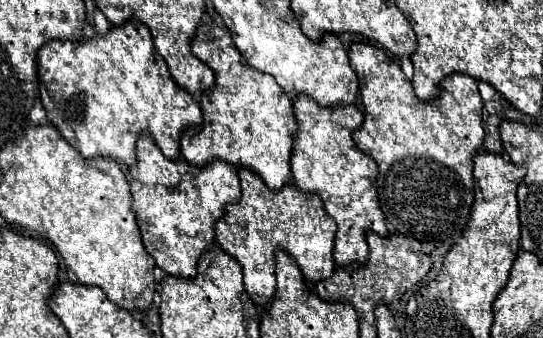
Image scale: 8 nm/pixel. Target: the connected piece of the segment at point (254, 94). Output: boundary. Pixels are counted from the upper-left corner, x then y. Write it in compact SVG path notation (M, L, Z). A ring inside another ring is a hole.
M204 17L202 25L198 27L192 53L212 67L216 87L212 91L204 91L202 95L200 105L204 111L204 123L182 133L182 157L194 167L206 167L220 159L232 163L234 167L254 171L272 191L282 189L292 179L290 157L294 149L294 135L298 133L292 101L272 75L260 73L244 61L228 29L218 27L210 17Z

